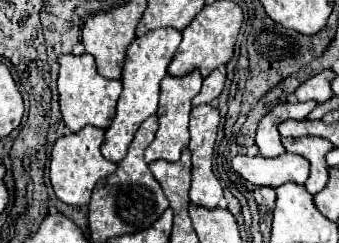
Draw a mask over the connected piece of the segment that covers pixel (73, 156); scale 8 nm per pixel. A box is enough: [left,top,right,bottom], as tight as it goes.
[50,127,116,207]

